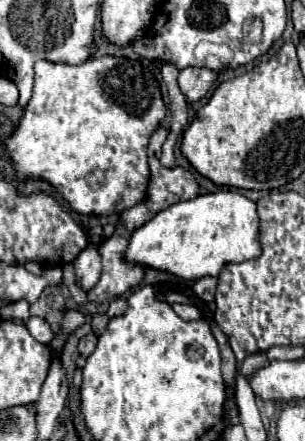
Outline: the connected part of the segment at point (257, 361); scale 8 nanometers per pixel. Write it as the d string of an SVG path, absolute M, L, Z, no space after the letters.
M257 353L257 355L251 355L251 357L247 357L243 363L241 363L241 373L245 375L245 377L249 377L255 369L259 369L259 367L263 367L263 365L267 365L269 361L267 361L267 357L263 355L263 353Z

